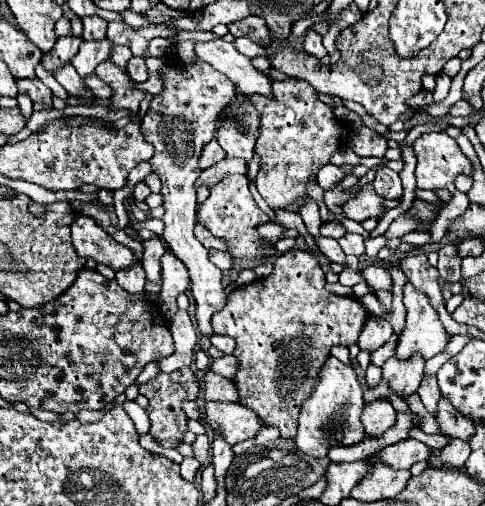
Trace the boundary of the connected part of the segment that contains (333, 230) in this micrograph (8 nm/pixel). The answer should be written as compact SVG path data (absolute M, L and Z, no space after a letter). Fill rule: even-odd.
M329 222L329 224L323 224L323 226L321 226L321 234L339 240L339 238L345 234L345 226L341 226L339 222Z

